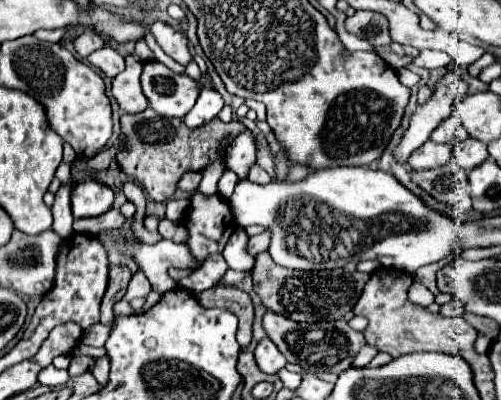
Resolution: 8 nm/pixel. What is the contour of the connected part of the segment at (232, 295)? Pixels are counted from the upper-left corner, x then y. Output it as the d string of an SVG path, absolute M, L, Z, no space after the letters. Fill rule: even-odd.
M218 285L212 289L206 289L198 295L198 301L204 307L220 307L228 309L238 317L238 343L242 347L248 347L252 341L252 323L254 323L254 307L250 301L250 295L236 289L236 287L226 287Z

